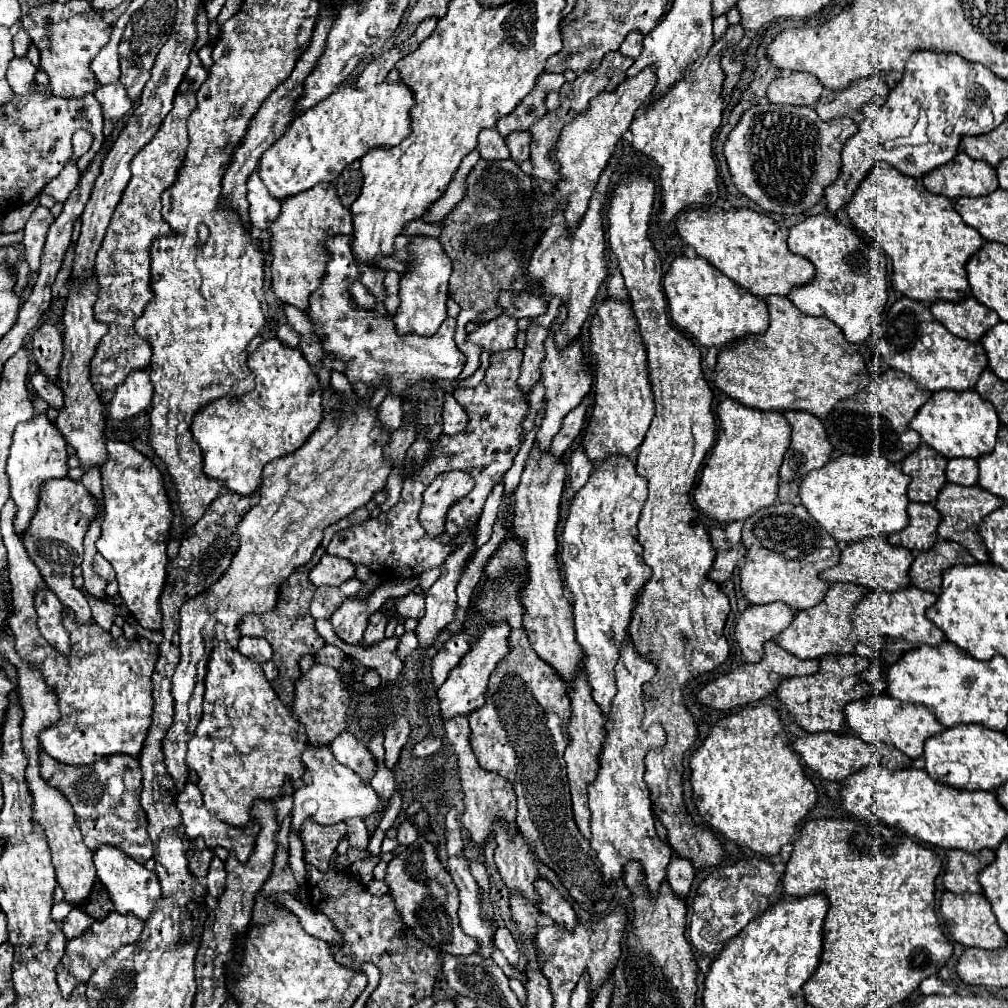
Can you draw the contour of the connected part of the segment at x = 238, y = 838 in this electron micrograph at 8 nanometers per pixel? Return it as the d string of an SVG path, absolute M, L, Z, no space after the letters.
M187 783L185 789L175 795L175 803L177 803L177 809L181 811L187 839L203 837L205 843L207 843L211 849L215 849L215 847L225 847L227 851L233 851L239 861L245 863L245 861L249 859L249 855L253 853L253 847L255 847L255 837L257 837L257 833L259 833L259 827L257 827L257 825L237 829L237 827L231 827L231 825L227 825L227 823L223 823L223 821L219 821L219 819L213 819L213 815L203 807L203 799L201 799L199 787L193 785L193 783Z

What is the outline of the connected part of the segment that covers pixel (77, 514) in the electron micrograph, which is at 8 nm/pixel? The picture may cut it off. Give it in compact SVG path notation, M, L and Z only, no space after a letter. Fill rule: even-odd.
M51 479L41 487L39 509L21 543L25 545L29 559L37 565L45 583L57 593L61 603L75 615L75 623L95 623L91 607L83 593L73 587L73 567L83 561L83 537L97 515L97 499L79 483L71 479Z

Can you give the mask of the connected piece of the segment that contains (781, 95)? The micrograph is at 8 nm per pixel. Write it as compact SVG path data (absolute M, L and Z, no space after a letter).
M785 73L769 85L771 103L789 103L813 107L823 95L823 85L809 73Z

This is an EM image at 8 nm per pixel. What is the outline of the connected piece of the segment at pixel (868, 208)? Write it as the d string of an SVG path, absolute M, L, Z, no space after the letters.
M879 163L861 181L845 211L851 223L877 239L891 257L895 291L923 303L955 303L967 297L965 263L983 247L983 237L977 229L963 223L951 199L929 193L919 177L903 175L889 163Z

